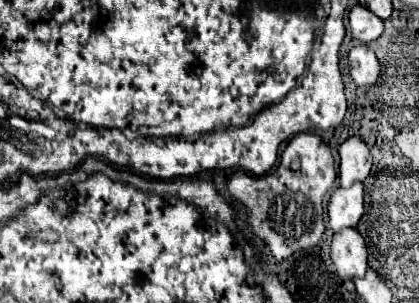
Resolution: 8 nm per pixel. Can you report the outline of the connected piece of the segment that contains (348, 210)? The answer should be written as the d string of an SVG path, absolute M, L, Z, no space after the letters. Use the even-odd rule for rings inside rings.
M362 184L350 188L338 188L328 204L328 224L338 234L344 228L356 228L362 216Z

